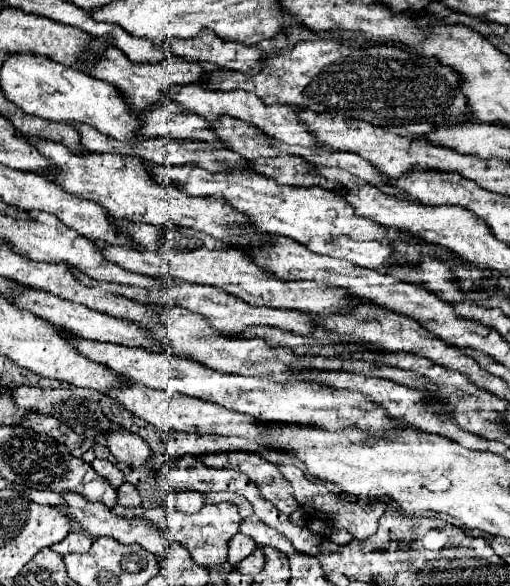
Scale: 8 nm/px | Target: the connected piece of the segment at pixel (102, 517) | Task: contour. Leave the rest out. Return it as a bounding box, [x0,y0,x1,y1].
[61,491,169,557]

